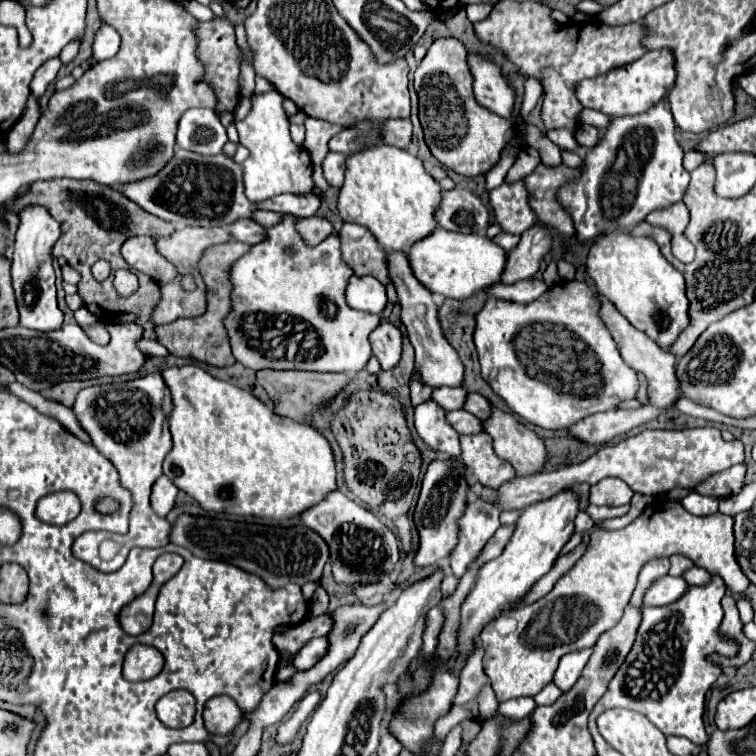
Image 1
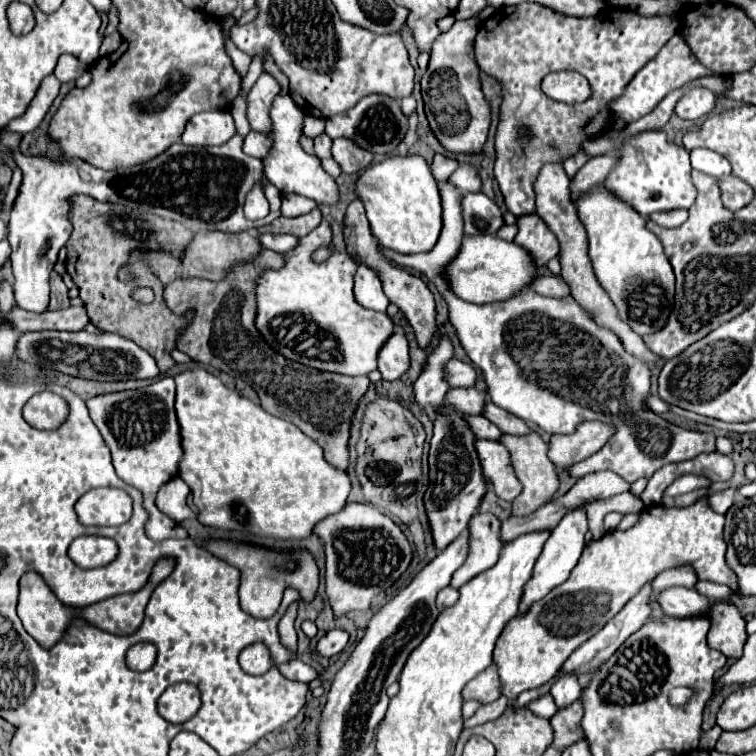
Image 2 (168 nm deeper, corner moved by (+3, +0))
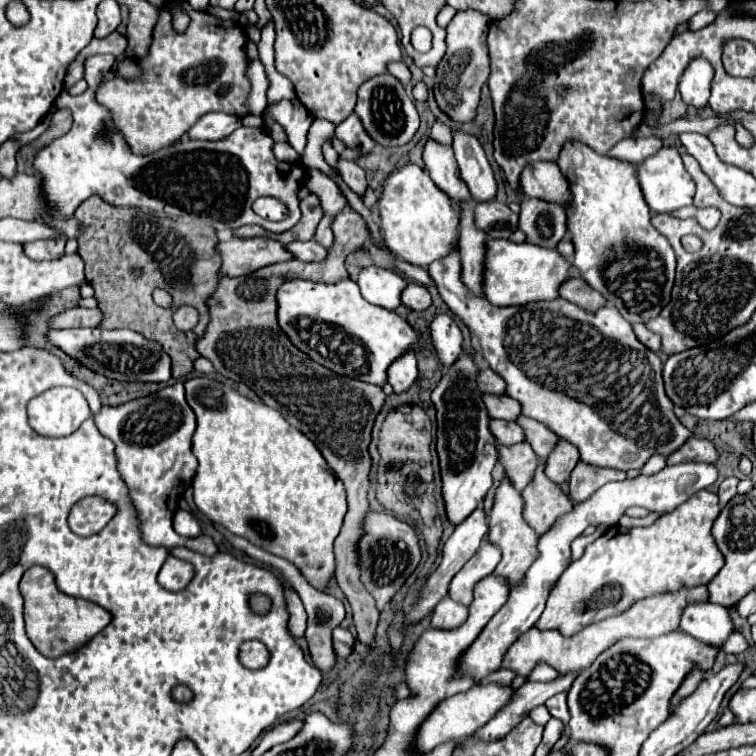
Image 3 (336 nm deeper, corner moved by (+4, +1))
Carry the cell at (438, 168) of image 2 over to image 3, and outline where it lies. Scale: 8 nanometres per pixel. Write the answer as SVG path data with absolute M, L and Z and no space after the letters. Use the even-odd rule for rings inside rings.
M436 121L434 125L432 125L432 129L430 129L430 135L434 137L434 141L438 141L438 143L452 143L452 135L450 135L450 127L446 125L446 123L442 123L442 121Z

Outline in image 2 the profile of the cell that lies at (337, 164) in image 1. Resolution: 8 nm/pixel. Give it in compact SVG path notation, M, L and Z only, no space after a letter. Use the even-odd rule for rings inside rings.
M339 138L333 142L331 148L333 160L341 166L343 174L355 174L365 170L371 162L373 162L373 154L359 148L355 142L347 140L347 138Z

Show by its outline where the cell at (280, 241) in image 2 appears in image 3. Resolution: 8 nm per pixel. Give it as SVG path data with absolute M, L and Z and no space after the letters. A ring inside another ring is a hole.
M296 241L296 243L286 245L286 249L290 253L294 253L296 259L306 261L306 263L318 263L318 261L326 259L326 255L328 255L328 251L320 243L316 243L316 241L306 241L306 243Z

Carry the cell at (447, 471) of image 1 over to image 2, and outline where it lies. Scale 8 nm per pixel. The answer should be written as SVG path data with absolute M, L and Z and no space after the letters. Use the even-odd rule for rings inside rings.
M445 404L443 414L435 418L435 432L429 452L429 488L423 496L435 550L447 548L463 530L467 530L469 518L485 494L487 484L481 474L481 464L473 448L473 440L475 436L465 424L463 414Z

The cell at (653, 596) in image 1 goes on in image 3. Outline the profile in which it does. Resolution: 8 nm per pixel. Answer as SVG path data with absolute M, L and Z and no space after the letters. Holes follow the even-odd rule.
M710 601L688 605L678 629L716 649L722 649L724 641L736 631L730 611Z

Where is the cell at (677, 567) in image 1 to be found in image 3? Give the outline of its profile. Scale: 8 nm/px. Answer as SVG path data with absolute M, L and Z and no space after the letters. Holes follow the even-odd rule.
M704 585L692 587L692 589L686 587L676 593L662 593L662 595L652 595L652 597L640 599L628 611L624 611L616 617L608 617L604 621L598 621L590 627L584 627L580 633L570 635L570 637L564 637L556 629L540 631L538 627L532 627L522 637L518 637L514 641L514 645L510 645L510 649L506 651L506 655L502 659L502 667L508 667L508 669L516 671L518 675L530 675L530 671L538 663L546 663L546 665L554 667L556 671L560 671L562 675L580 673L582 669L590 667L602 651L606 651L608 647L612 647L620 639L626 639L626 637L650 639L650 637L660 637L660 635L666 635L666 633L678 629L678 623L680 623L682 611L686 609L686 603L696 603L696 601L708 601L708 587L704 587Z

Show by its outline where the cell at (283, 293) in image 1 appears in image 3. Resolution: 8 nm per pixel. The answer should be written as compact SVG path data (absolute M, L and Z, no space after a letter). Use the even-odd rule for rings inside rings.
M292 279L278 291L278 323L292 343L316 363L338 375L360 379L378 387L388 381L388 367L410 351L418 335L398 313L370 305L352 279L336 285Z

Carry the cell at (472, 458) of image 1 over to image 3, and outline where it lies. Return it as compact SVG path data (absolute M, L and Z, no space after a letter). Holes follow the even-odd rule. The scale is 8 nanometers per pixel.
M516 443L512 447L498 447L500 463L506 471L506 477L520 491L532 481L536 467L540 465L540 457L534 453L530 443Z

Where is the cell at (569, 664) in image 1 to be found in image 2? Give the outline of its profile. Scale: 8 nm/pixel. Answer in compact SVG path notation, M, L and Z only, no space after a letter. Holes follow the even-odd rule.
M561 674L553 686L551 686L551 696L555 698L559 708L569 706L571 702L575 702L581 696L581 688L577 684L577 676L571 674Z

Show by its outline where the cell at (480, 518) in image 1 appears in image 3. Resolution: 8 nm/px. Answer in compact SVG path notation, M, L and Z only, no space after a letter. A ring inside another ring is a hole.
M484 539L478 553L454 575L448 591L450 597L456 603L464 603L464 607L468 607L474 599L474 585L494 571L498 559L500 559L498 547L494 547L492 543L488 543L488 539Z

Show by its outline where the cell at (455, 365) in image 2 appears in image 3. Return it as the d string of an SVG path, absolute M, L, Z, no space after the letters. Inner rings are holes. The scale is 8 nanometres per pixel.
M488 367L488 369L480 371L480 375L478 375L478 389L480 389L482 393L504 395L506 383L504 383L504 379L502 379L498 373L494 373L494 371Z

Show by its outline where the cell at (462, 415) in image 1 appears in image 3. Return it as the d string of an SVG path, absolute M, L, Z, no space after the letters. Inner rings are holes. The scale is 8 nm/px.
M492 419L490 421L490 429L494 433L494 437L498 439L500 445L514 445L524 441L524 431L518 423L514 421L500 421L500 419Z

